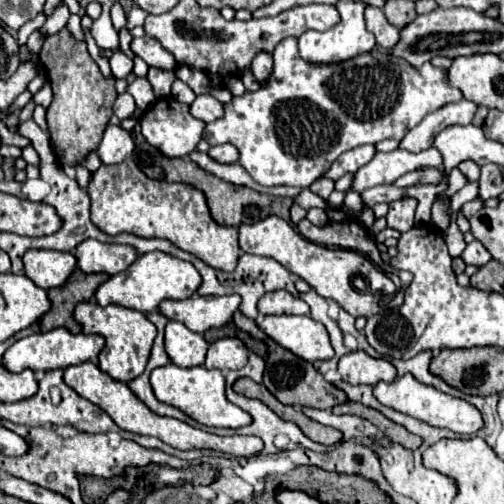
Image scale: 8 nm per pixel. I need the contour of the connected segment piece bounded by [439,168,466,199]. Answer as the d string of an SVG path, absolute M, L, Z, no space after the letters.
M452 170L449 174L449 182L448 182L448 187L445 190L445 193L443 195L439 195L441 199L446 199L456 193L462 186L464 186L466 182L464 182L464 176L460 174L460 170Z

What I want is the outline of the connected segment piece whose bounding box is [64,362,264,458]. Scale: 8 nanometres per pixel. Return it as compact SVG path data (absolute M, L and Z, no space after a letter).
M82 362L82 364L76 364L76 366L68 366L64 370L64 382L74 392L78 392L82 398L86 398L92 404L96 404L98 408L102 408L116 422L118 428L134 432L134 434L156 436L162 442L166 442L166 444L170 444L172 448L178 448L178 450L194 450L194 448L198 448L198 450L218 450L218 452L232 454L236 458L240 458L240 456L248 458L248 456L258 454L264 446L262 440L256 438L256 436L216 436L216 434L210 434L210 432L204 432L200 428L188 426L186 422L180 422L180 420L174 420L174 418L156 416L132 394L132 390L128 390L128 386L124 382L118 382L118 380L110 378L94 362Z

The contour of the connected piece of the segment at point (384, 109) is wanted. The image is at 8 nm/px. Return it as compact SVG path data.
M296 38L280 42L274 50L274 72L268 84L258 92L246 92L242 98L234 96L232 102L224 106L224 118L206 124L202 132L202 138L206 138L210 146L224 142L234 144L240 150L240 166L262 186L286 184L308 188L342 152L362 144L376 144L384 138L402 140L426 114L462 100L460 90L446 84L446 70L430 62L414 68L402 58L372 50L340 64L312 66L300 58L296 42Z

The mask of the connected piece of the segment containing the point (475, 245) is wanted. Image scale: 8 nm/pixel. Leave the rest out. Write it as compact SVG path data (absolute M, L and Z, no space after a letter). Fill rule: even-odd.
M474 240L472 244L468 244L468 246L466 246L466 250L462 252L462 256L460 256L460 258L462 258L466 264L474 264L474 266L478 266L478 268L480 268L480 266L484 266L492 256L488 254L488 250L486 250L480 242L476 242L476 240Z

